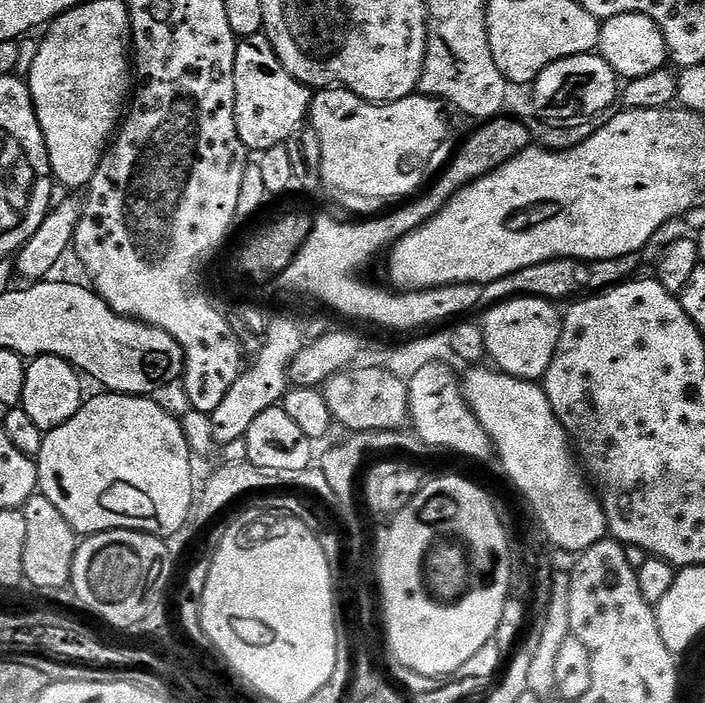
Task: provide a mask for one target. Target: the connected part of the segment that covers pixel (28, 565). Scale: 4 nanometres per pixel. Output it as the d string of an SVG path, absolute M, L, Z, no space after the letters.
M39 494L31 496L22 509L26 518L26 538L22 550L22 566L25 581L36 588L64 588L72 582L74 554L78 543L78 533L62 518L58 506L50 498Z

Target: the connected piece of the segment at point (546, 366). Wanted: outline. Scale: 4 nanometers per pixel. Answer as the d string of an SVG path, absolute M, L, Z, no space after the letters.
M526 295L493 304L483 313L485 316L482 319L487 359L493 360L491 363L507 376L533 382L543 381L550 370L550 362L554 362L560 341L562 312L556 308L559 307L551 300Z

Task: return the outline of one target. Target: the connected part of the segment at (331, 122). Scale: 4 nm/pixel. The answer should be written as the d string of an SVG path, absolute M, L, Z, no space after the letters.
M326 88L313 95L310 105L310 127L318 134L322 145L320 178L325 189L361 196L364 200L400 200L412 198L425 187L424 175L436 156L436 151L450 136L449 113L443 100L413 94L389 104L373 104L349 92L347 88Z

